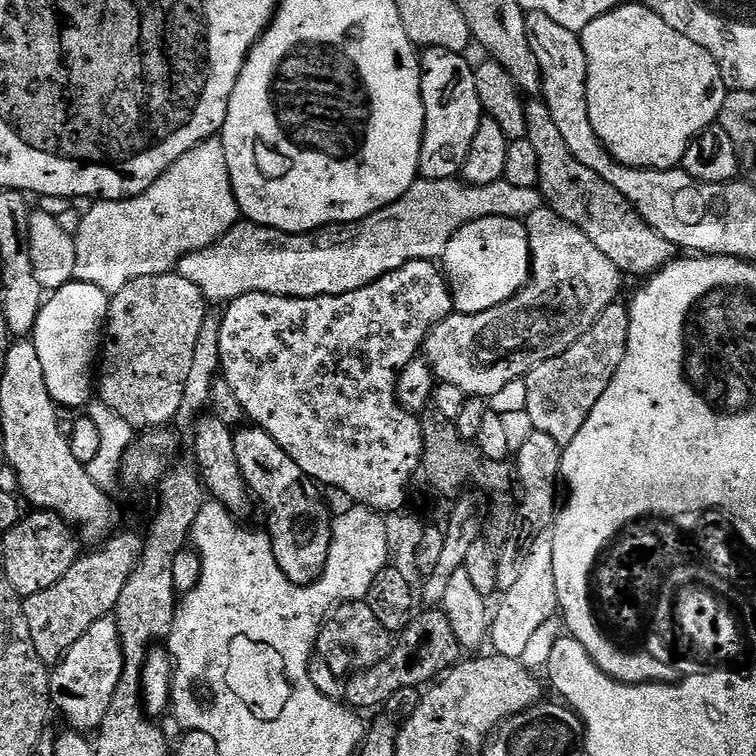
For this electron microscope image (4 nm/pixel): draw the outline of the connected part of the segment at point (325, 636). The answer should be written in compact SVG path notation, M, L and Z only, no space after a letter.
M352 600L349 604L340 604L332 609L331 616L320 626L316 639L315 651L319 659L324 660L334 670L334 674L347 678L354 672L373 668L378 662L385 660L394 647L393 633L378 622L374 610L364 600Z

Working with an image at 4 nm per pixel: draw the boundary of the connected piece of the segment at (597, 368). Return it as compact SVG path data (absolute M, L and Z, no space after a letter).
M620 302L611 304L606 306L606 310L602 310L602 318L598 318L598 322L594 322L594 326L590 326L590 330L586 330L586 334L582 334L582 338L578 338L574 346L570 346L570 350L558 354L558 358L550 358L534 366L534 370L526 377L526 406L535 431L550 434L550 438L554 438L554 442L562 446L578 438L578 430L582 430L586 418L590 418L590 410L594 410L598 398L602 398L606 386L610 386L614 374L618 374L622 358L626 358L629 334L630 318L627 307Z

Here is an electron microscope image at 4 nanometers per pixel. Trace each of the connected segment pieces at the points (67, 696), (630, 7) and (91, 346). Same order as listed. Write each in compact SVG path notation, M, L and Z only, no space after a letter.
M112 616L102 618L70 646L70 650L64 655L63 660L51 669L50 694L52 695L52 707L58 713L61 712L69 720L71 727L81 734L95 733L99 728L102 718L106 718L106 709L110 707L110 694L114 694L115 687L118 686L118 678L122 676L122 642L118 634L118 626Z
M626 2L620 8L602 14L602 18L594 18L594 22L590 22L590 26L583 28L578 35L588 63L586 106L590 112L590 126L594 126L594 134L598 134L602 146L606 146L608 153L618 163L631 168L656 168L661 172L667 168L681 167L692 139L719 121L722 102L726 102L728 97L730 89L718 70L718 62L714 62L712 55L702 46L698 46L698 42L690 42L690 38L678 34L678 30L674 30L674 26L666 26L666 22L662 22L662 18L658 18L658 14L654 14L654 10L650 10L638 2Z
M75 279L51 293L40 307L38 322L30 340L35 344L39 361L42 362L46 390L59 407L80 410L93 399L94 369L108 323L109 303L109 293Z

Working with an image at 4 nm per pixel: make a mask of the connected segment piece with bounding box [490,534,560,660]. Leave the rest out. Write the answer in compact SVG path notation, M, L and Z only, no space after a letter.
M541 534L529 544L532 545L529 546L528 552L526 548L520 562L518 582L514 582L514 586L510 586L510 590L499 597L501 599L500 605L497 608L495 605L494 615L490 620L491 651L497 656L505 656L515 660L526 657L526 646L530 646L530 637L544 624L549 623L553 619L552 615L557 615L560 606L558 602L558 586L554 580L554 546L552 545L552 537L548 534Z

